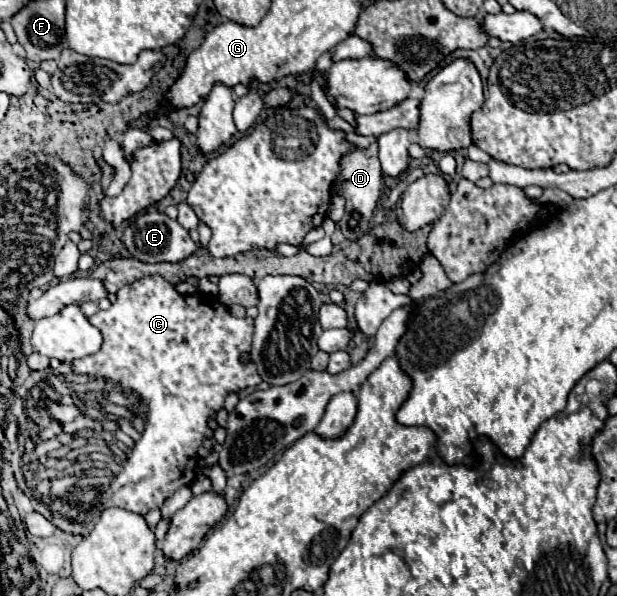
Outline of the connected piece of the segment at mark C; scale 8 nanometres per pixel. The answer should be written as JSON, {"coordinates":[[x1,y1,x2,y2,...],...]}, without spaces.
{"coordinates":[[152,275,118,289,118,301,110,309,92,315,90,323,94,323,94,327,98,327,104,335,102,349,96,355,72,361,72,371,120,383,124,389,134,391,148,405,148,417,140,439,134,443,120,473,112,479,112,483,98,485,96,507,106,509,116,505,124,507,126,511,146,515,152,509,160,509,162,503,172,497,178,487,186,487,192,483,192,473,196,473,198,465,196,451,202,439,210,437,206,419,210,415,216,415,216,411,224,405,226,395,236,393,244,387,256,387,262,381,258,379,252,363,240,363,240,353,248,351,252,343,254,319,236,319,222,303,214,299,212,307,212,303,208,303,200,293,180,295,174,285,158,275]]}

